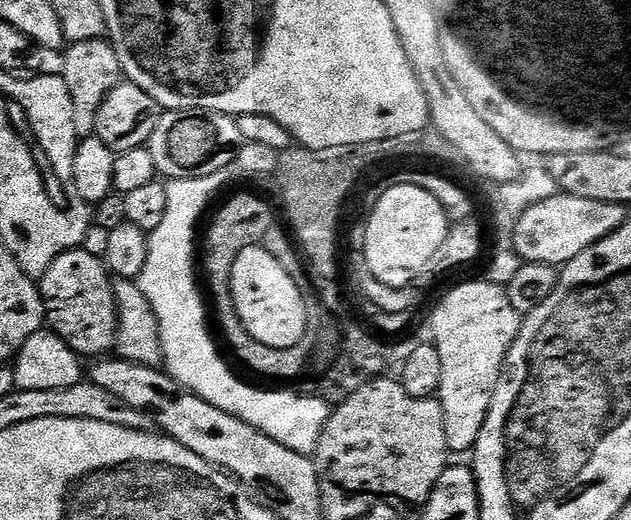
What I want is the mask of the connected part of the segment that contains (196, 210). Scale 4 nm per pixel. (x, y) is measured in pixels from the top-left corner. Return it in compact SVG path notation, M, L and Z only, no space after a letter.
M224 170L207 177L166 181L165 219L161 221L161 226L157 226L157 230L149 233L151 260L145 262L145 270L141 270L137 283L145 298L149 298L153 314L157 314L165 368L176 382L205 398L205 402L261 430L273 438L273 442L281 442L281 446L289 446L289 450L311 454L319 444L327 419L331 417L332 405L318 394L298 396L295 392L262 392L259 388L250 388L227 369L207 329L207 308L203 305L203 296L195 281L195 227L207 203L230 182L231 174Z

